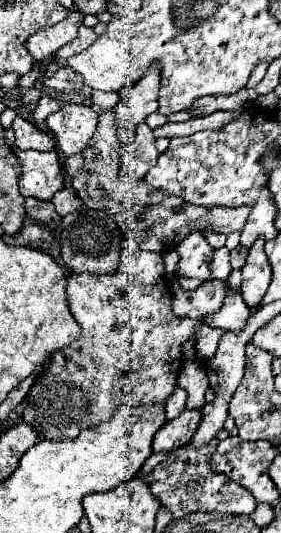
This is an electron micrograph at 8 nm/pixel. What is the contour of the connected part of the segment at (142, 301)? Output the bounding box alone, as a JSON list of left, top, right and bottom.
[22,238,200,440]

